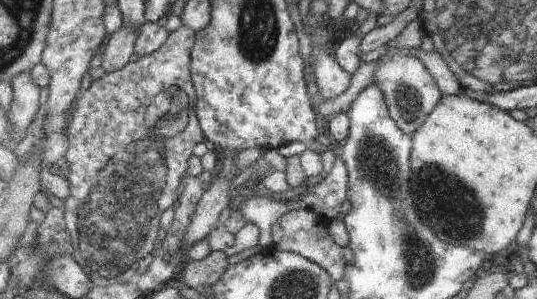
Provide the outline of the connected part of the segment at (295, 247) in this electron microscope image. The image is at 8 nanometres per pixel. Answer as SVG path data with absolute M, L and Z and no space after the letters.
M311 208L291 210L280 217L279 223L284 229L284 240L279 242L276 247L281 251L295 252L313 260L324 267L335 281L339 281L339 279L345 279L348 263L345 262L345 257L343 257L343 247L337 245L329 235L329 229L327 229L329 222L328 217L319 215Z

